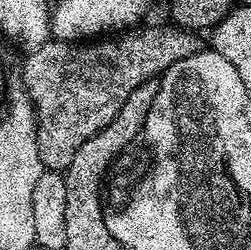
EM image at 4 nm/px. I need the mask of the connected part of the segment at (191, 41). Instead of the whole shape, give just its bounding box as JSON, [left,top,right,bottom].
[24,25,206,172]

